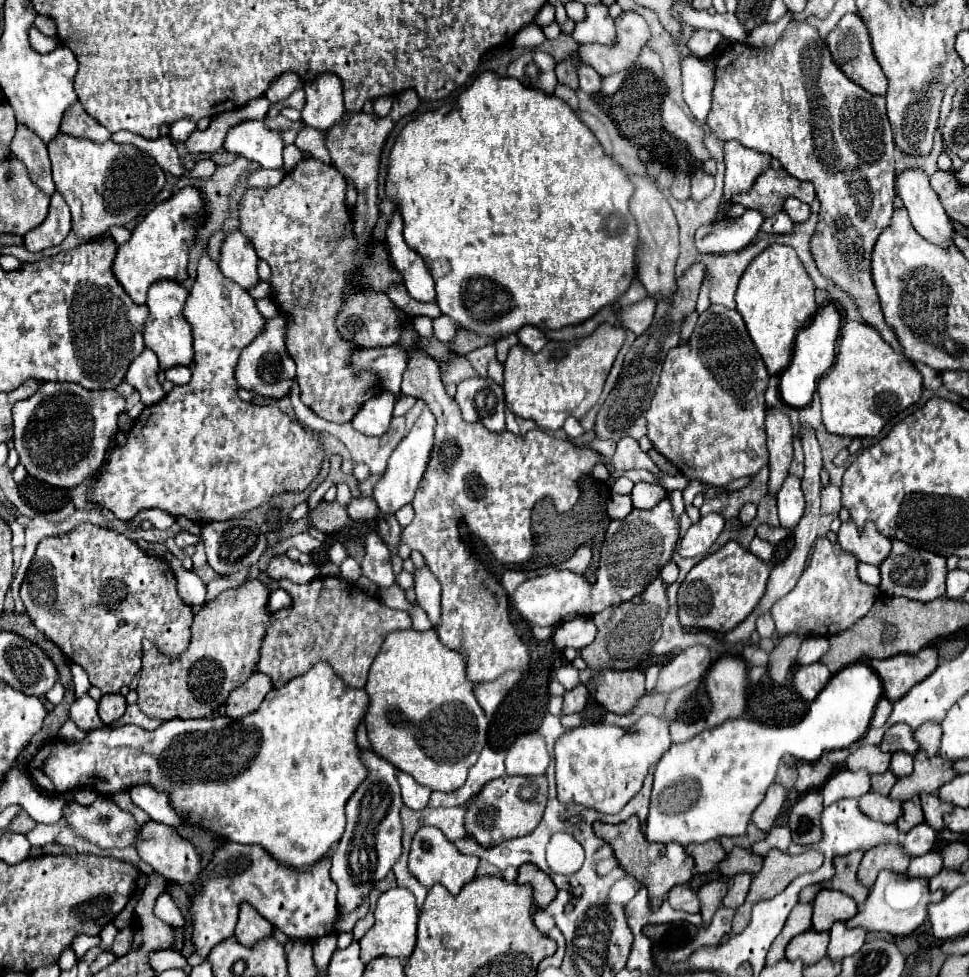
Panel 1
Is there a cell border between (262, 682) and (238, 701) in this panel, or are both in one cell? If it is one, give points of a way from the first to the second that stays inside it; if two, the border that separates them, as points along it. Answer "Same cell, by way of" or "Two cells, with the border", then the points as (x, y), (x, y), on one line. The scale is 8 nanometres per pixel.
Same cell, by way of (252, 693)

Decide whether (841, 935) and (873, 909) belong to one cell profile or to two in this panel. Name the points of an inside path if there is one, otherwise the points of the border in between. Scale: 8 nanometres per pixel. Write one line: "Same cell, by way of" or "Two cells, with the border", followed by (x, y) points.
Two cells, with the border (845, 922), (845, 924), (849, 926), (850, 929), (856, 927), (863, 927), (864, 929), (866, 929), (867, 932)

